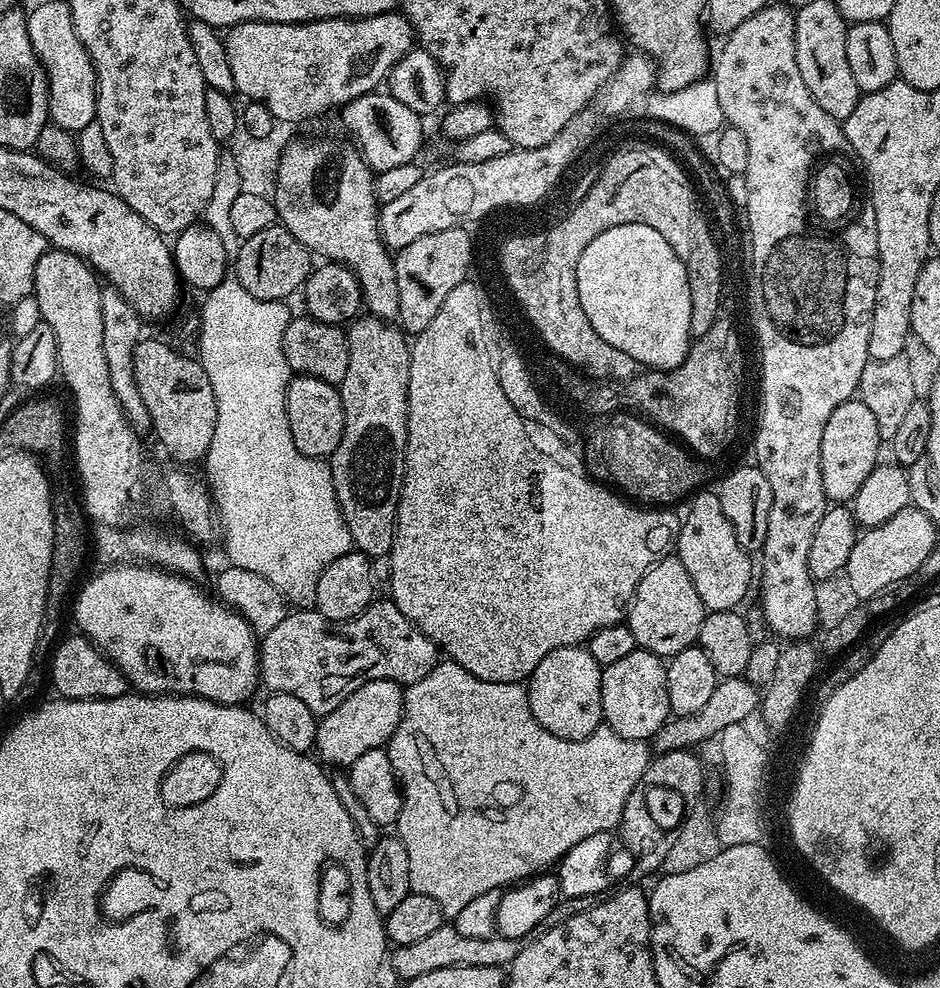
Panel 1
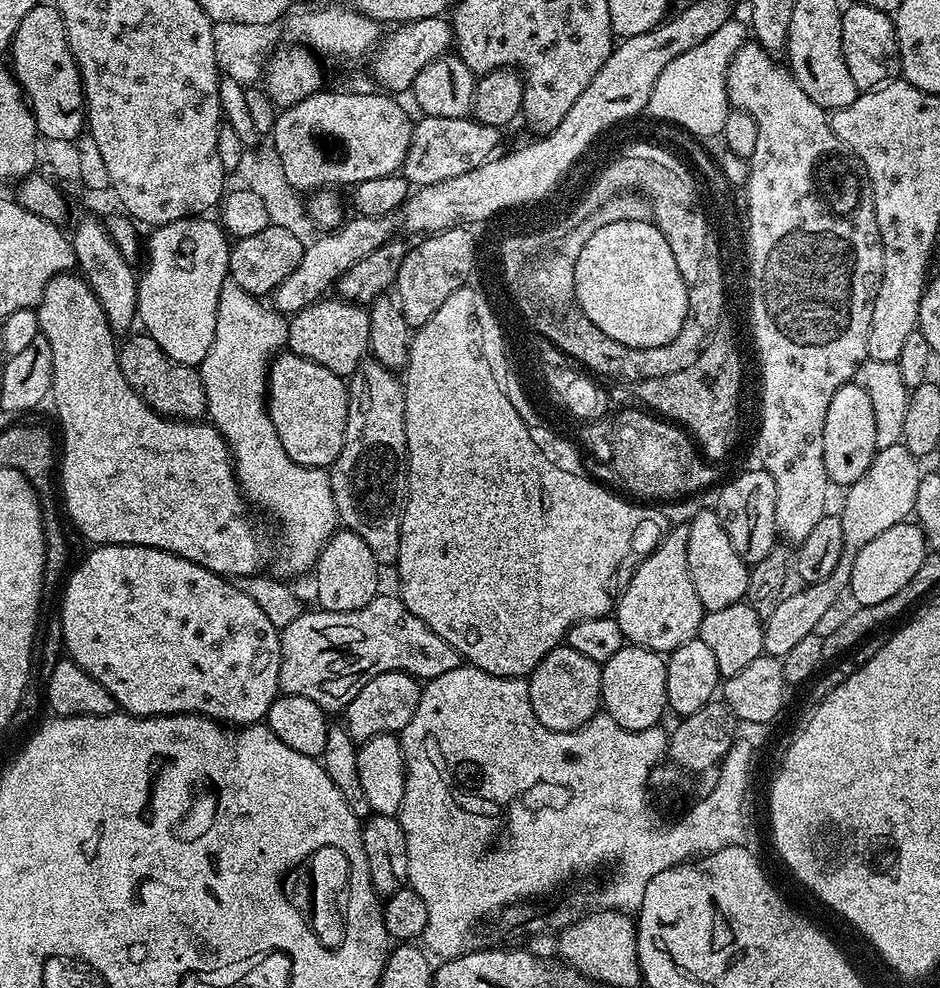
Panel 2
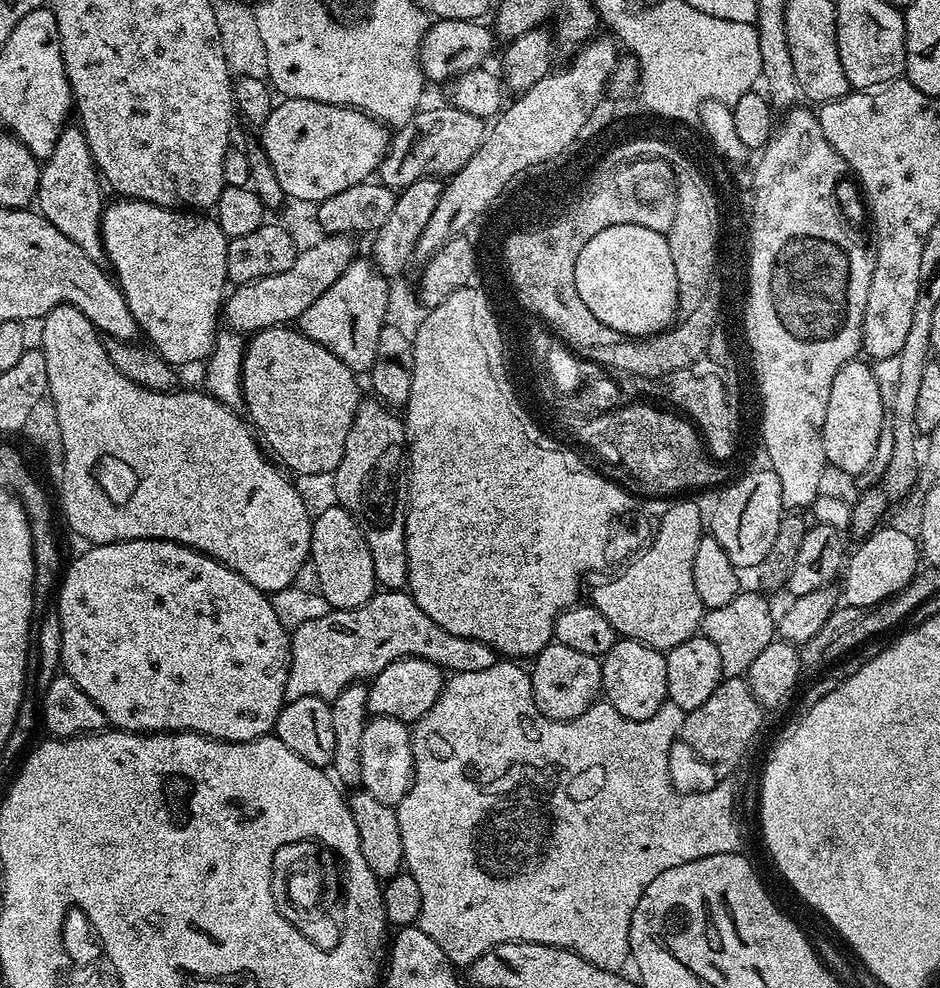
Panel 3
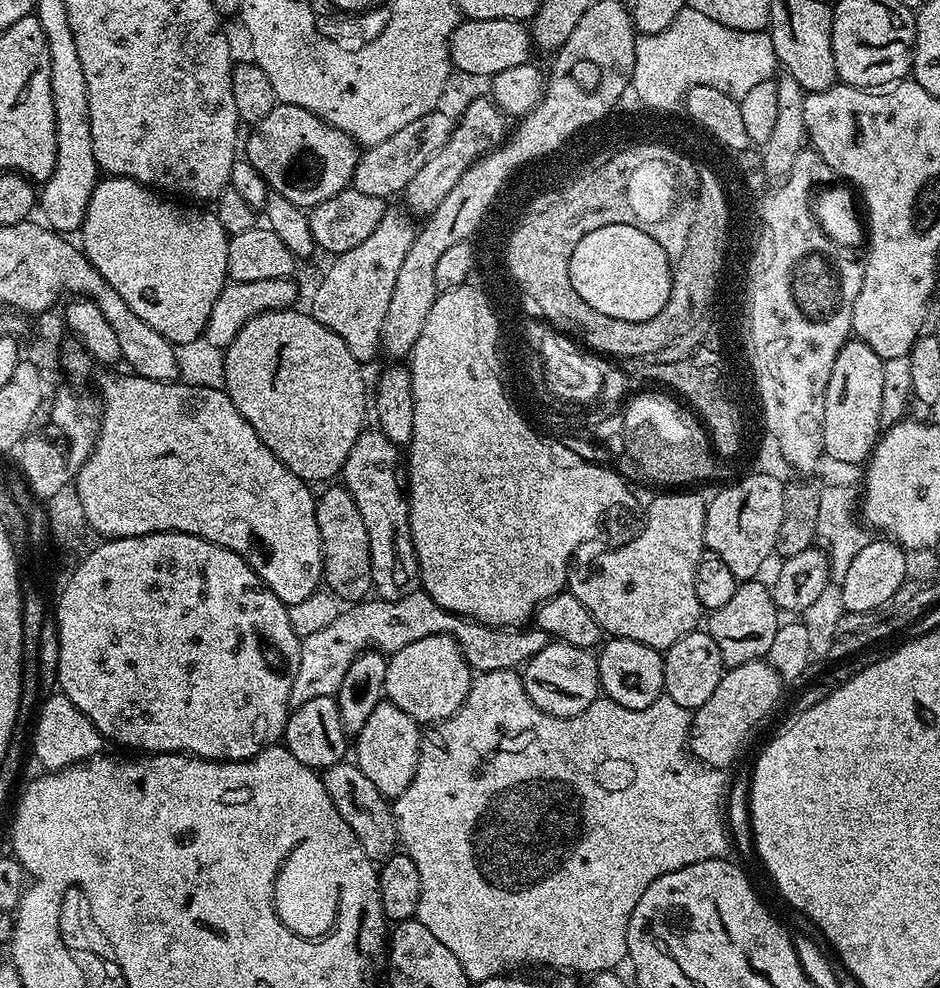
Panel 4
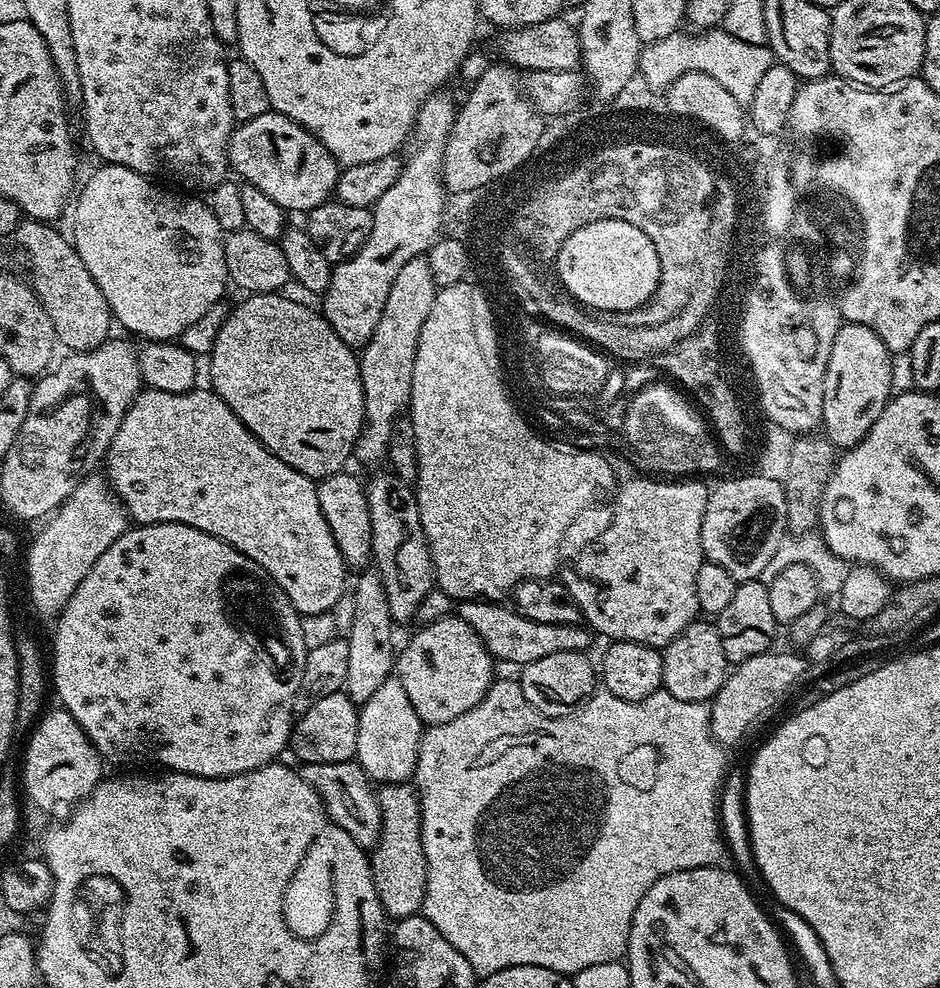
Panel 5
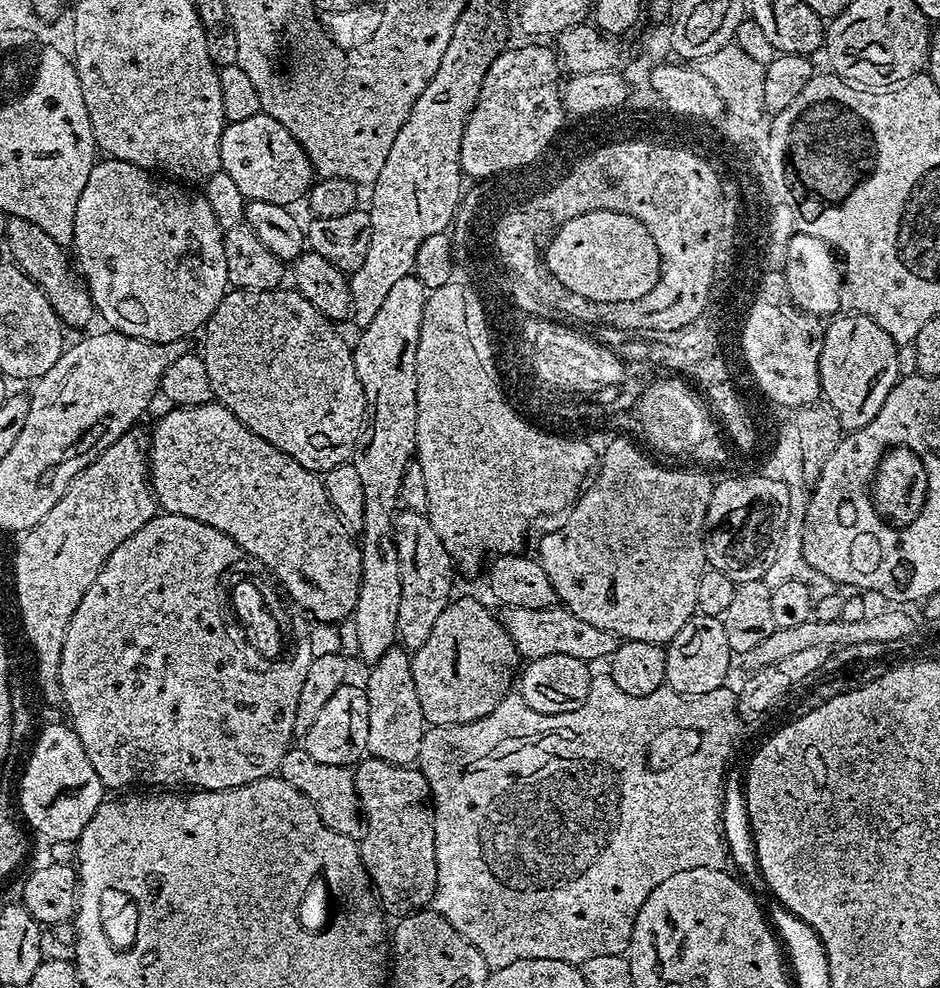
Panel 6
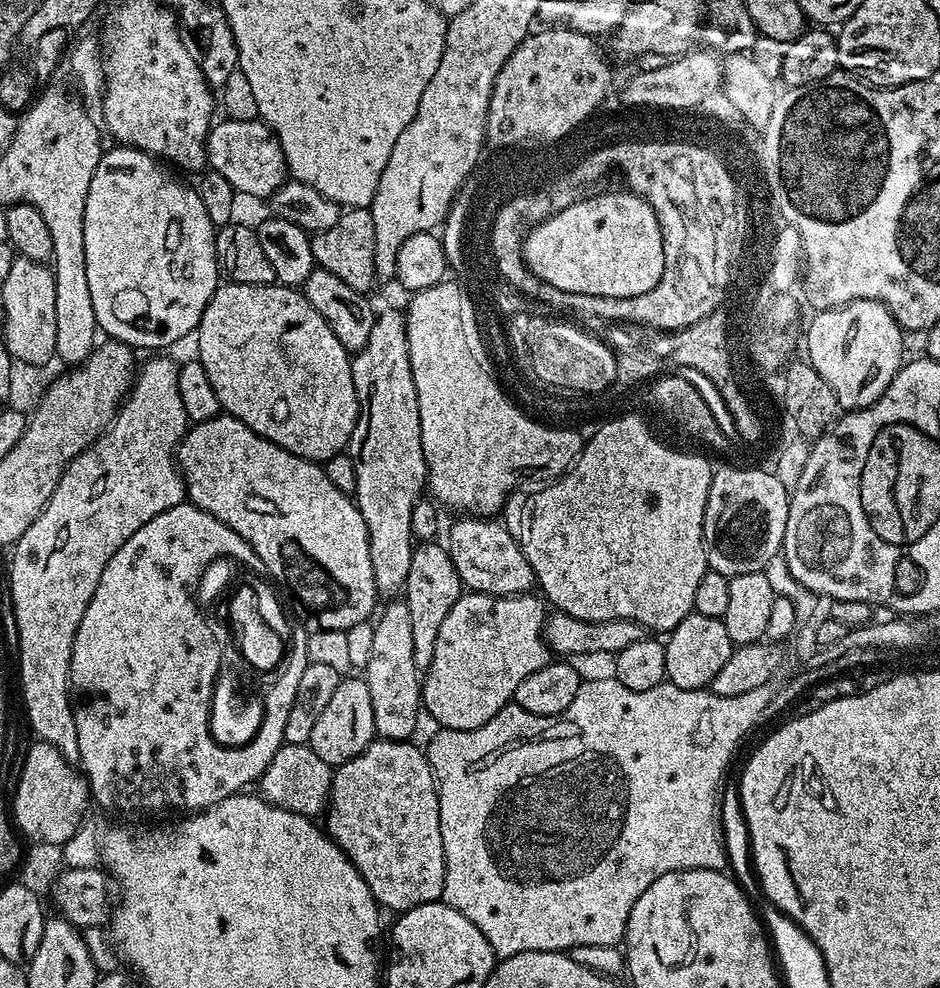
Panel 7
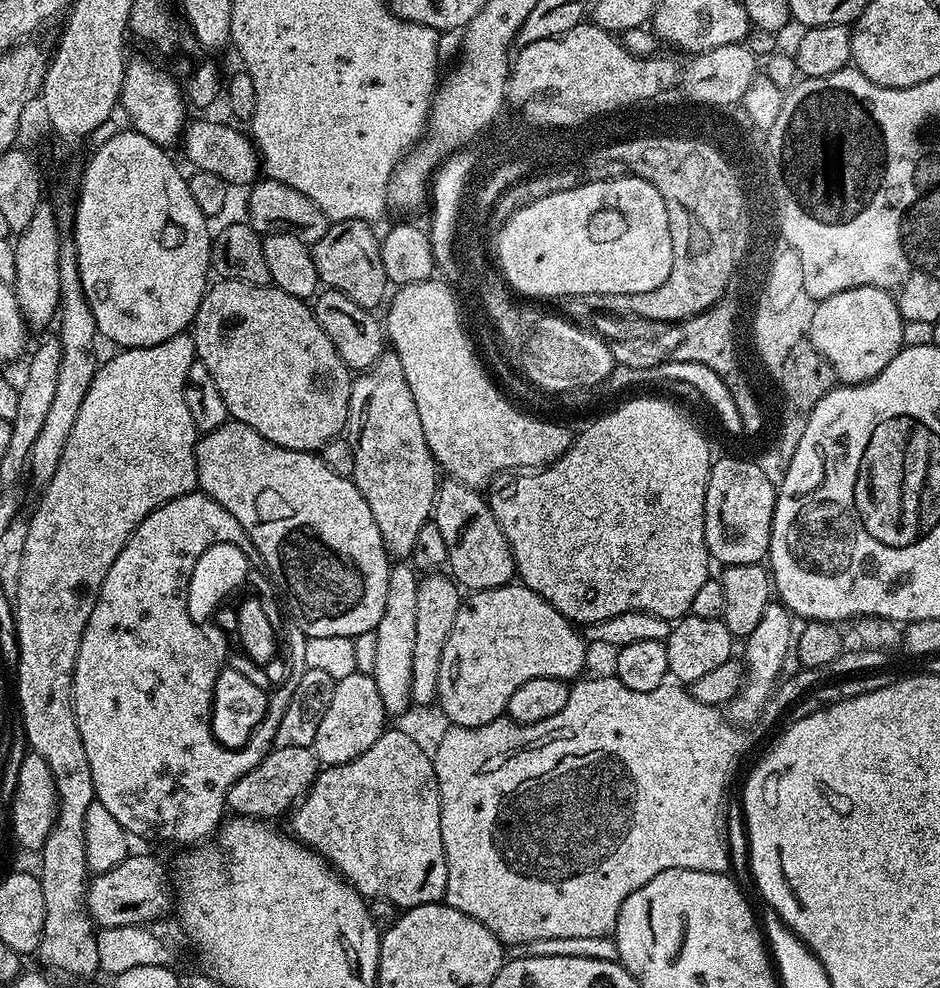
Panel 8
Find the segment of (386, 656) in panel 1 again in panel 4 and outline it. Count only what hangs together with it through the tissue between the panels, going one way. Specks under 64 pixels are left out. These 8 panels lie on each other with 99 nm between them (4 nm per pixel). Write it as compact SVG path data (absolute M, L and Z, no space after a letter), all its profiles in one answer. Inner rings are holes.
M422 590L406 594L406 598L401 600L368 598L345 608L348 609L341 616L333 615L322 630L301 639L298 670L292 677L288 699L292 708L302 706L302 702L310 702L310 698L335 696L338 686L342 686L342 678L346 678L346 670L350 670L350 662L366 650L391 654L402 650L402 646L410 646L410 642L418 642L420 638L449 636L458 642L473 673L483 674L494 670L519 669L550 642L550 637L535 626L491 628L476 620L456 616L442 610L442 606L438 606L438 602Z

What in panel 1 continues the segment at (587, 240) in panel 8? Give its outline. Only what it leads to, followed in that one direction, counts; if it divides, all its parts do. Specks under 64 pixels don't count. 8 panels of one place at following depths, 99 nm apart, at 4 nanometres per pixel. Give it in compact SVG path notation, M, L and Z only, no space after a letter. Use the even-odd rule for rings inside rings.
M627 224L602 230L602 234L598 234L598 238L594 238L586 250L582 250L582 258L578 258L576 285L578 302L582 302L582 310L586 318L590 318L590 326L594 326L598 338L606 338L614 350L630 354L637 365L648 370L667 370L678 367L688 357L688 349L694 337L686 266L682 266L670 242L666 242L666 238L662 238L654 226Z

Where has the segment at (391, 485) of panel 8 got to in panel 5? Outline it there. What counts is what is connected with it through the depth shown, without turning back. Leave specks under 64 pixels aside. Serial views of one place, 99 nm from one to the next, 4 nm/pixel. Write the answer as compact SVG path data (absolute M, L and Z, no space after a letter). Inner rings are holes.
M427 255L410 258L410 262L406 262L402 271L394 277L394 286L390 286L390 295L386 297L386 310L382 310L382 318L378 318L374 334L358 356L364 395L364 428L356 439L354 456L357 461L360 459L364 464L376 464L388 455L392 431L403 413L400 411L403 408L405 411L412 398L412 371L420 346L422 322L426 322L430 306L434 306L437 291ZM364 570L350 588L350 600L352 596L352 621L348 624L346 639L348 642L348 653L346 654L346 678L344 679L343 692L347 694L356 705L370 702L371 696L393 675L396 657L398 655L397 645L392 645L392 627L394 621L390 614L390 606L386 602L386 590L382 586L380 573L375 570Z

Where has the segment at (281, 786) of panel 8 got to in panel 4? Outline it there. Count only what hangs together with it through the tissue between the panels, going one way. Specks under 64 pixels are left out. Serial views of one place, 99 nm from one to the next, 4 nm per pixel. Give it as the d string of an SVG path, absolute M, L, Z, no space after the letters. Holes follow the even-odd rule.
M341 762L330 766L323 773L322 779L338 813L353 830L355 838L358 838L362 850L369 858L373 862L383 862L393 855L398 848L398 837L396 815L392 812L389 797L383 796L378 786L374 786L374 782L370 782L370 778L366 778L366 774L362 774L362 770L354 762Z

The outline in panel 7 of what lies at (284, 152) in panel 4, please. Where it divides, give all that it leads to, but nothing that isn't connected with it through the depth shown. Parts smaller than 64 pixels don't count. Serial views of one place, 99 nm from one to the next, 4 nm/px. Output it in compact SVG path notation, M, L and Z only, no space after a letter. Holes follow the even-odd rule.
M227 118L213 123L208 129L208 168L222 174L241 197L264 196L270 198L289 179L288 167L276 136L263 120L238 122Z

